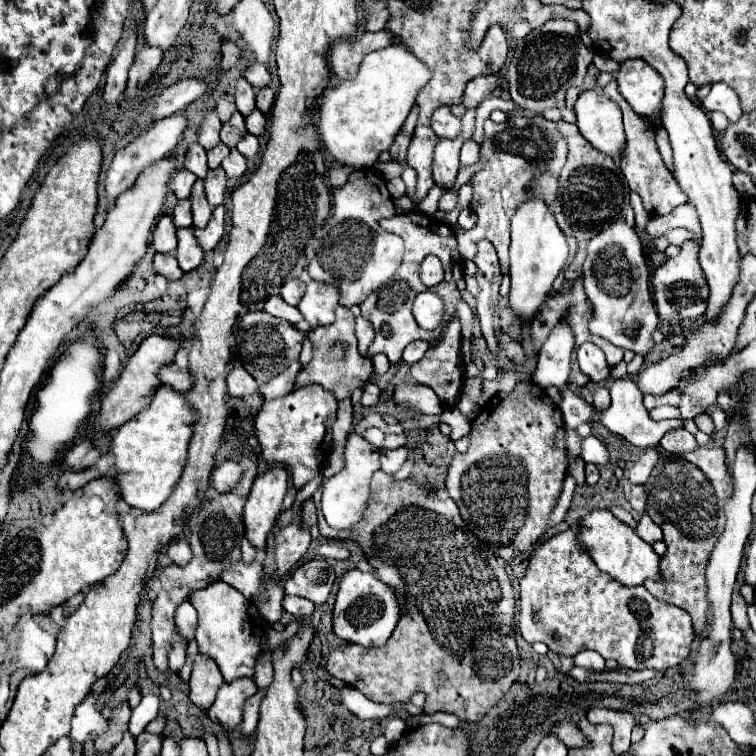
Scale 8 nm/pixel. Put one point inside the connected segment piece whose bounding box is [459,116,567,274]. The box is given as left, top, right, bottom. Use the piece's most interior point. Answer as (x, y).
(520, 163)

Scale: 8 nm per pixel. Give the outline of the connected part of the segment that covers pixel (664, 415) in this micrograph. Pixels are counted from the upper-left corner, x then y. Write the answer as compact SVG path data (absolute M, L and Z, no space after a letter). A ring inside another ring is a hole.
M663 405L653 408L653 410L649 412L649 416L651 416L651 418L655 421L679 418L679 410L670 405Z

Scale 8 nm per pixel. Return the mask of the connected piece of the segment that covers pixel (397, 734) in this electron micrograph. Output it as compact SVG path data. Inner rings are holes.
M401 718L389 720L389 724L387 724L387 728L385 728L385 738L387 738L387 742L393 744L393 742L397 742L403 734L405 734L405 720L401 720Z

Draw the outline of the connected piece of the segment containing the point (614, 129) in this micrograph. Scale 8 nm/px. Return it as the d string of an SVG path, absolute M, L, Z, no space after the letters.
M585 90L575 102L575 116L581 134L601 152L619 160L625 146L621 110L599 90Z

